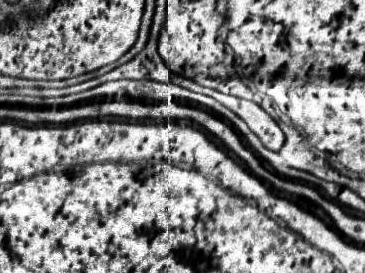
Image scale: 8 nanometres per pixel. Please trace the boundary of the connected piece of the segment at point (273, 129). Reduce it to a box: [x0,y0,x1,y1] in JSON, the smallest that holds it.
[187,79,284,152]

